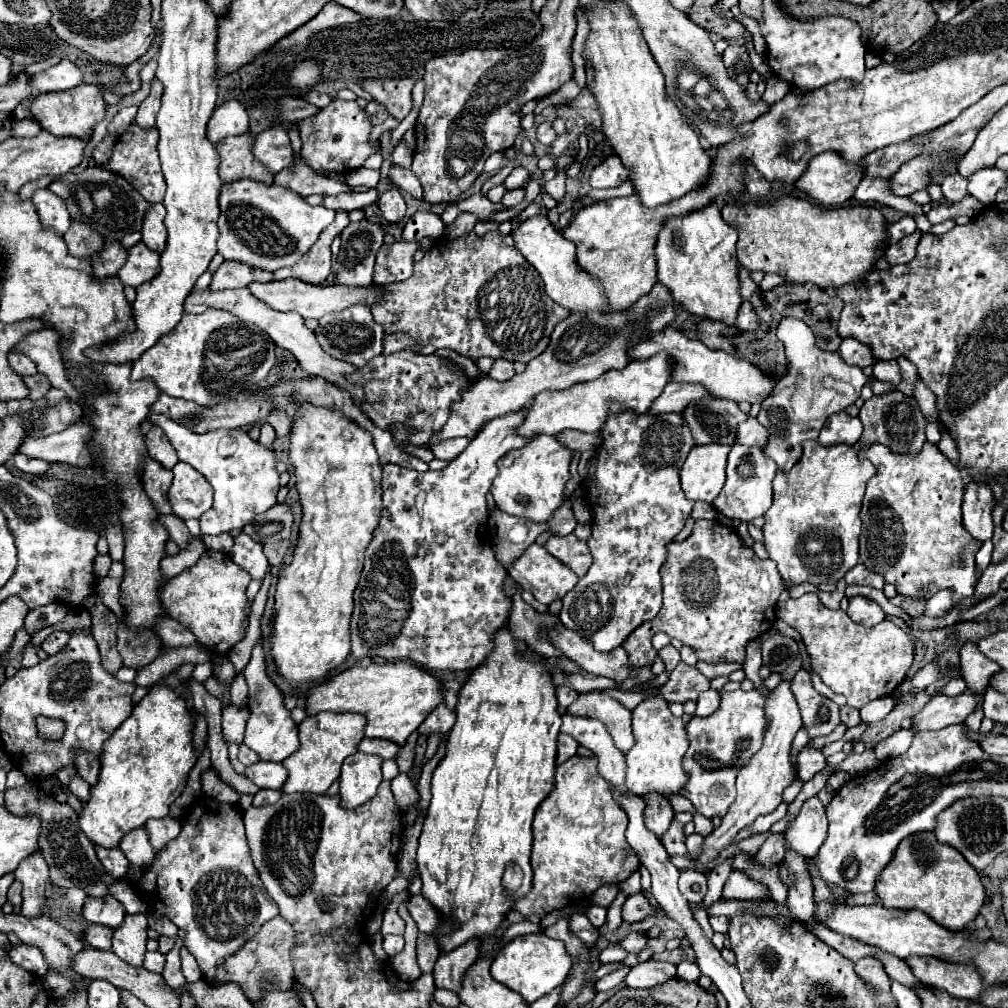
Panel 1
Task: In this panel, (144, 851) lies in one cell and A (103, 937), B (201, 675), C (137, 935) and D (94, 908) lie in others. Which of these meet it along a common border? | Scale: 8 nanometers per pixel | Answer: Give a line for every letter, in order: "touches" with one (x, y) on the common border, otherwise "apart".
A: apart
B: apart
C: apart
D: apart

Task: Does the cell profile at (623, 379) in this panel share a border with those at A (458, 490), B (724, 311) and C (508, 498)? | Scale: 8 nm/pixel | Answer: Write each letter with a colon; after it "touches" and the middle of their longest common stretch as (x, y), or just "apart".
A: touches (518, 425)
B: apart
C: touches (543, 433)

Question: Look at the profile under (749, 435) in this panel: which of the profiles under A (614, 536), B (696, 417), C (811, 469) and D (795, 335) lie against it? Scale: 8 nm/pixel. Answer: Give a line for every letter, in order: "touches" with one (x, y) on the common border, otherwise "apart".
A: apart
B: touches (736, 427)
C: apart
D: touches (765, 429)

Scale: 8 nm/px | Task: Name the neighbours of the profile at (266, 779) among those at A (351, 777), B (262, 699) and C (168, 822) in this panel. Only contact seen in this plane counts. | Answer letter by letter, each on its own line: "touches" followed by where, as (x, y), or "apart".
A: apart
B: touches (271, 761)
C: apart

